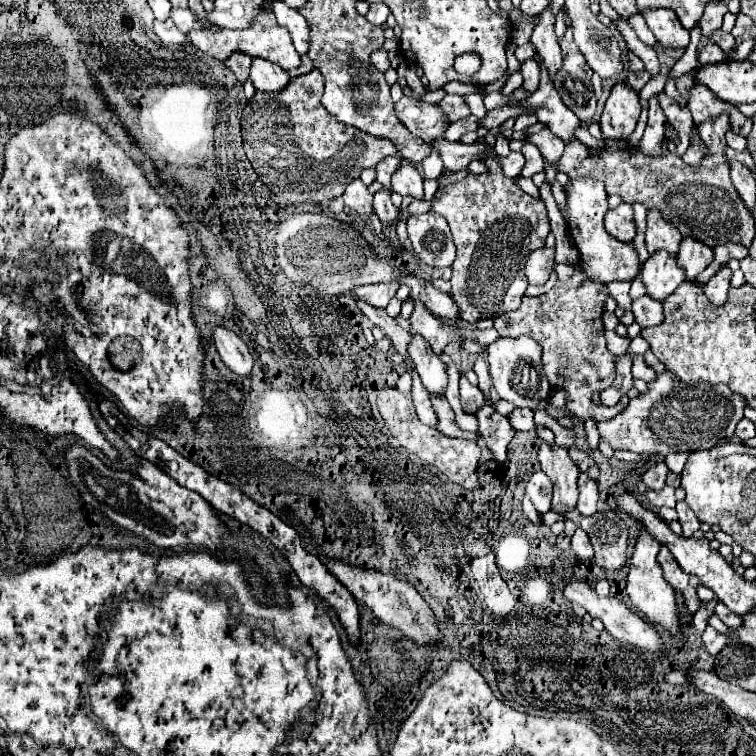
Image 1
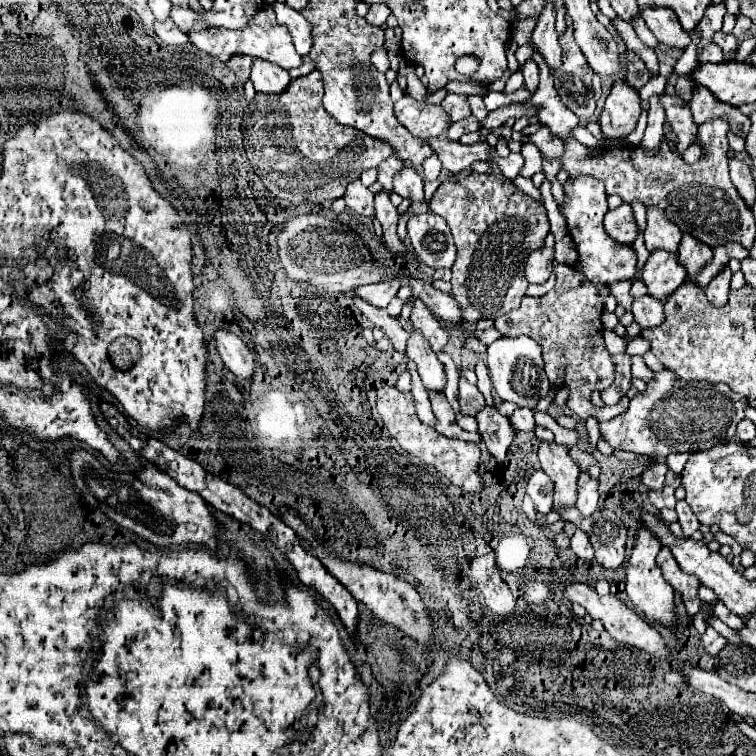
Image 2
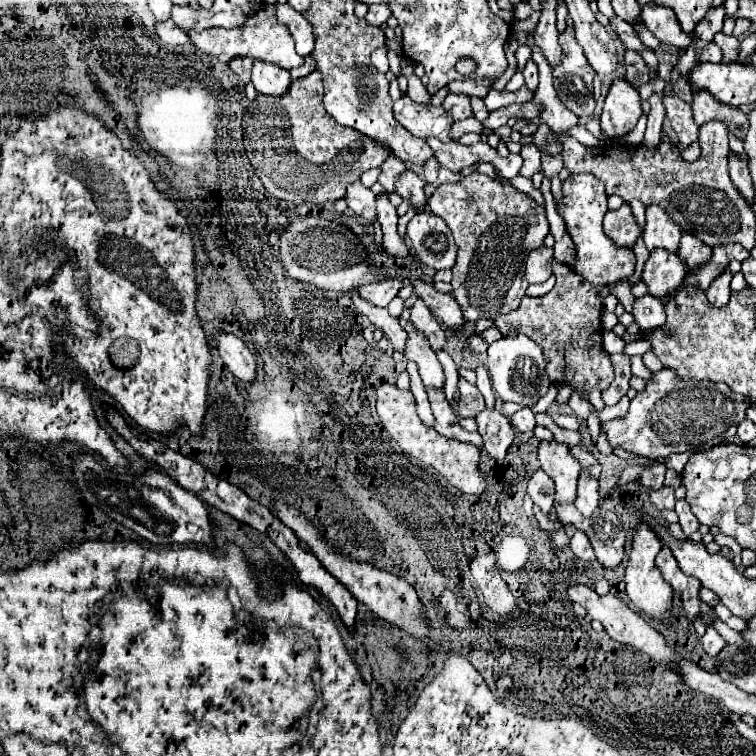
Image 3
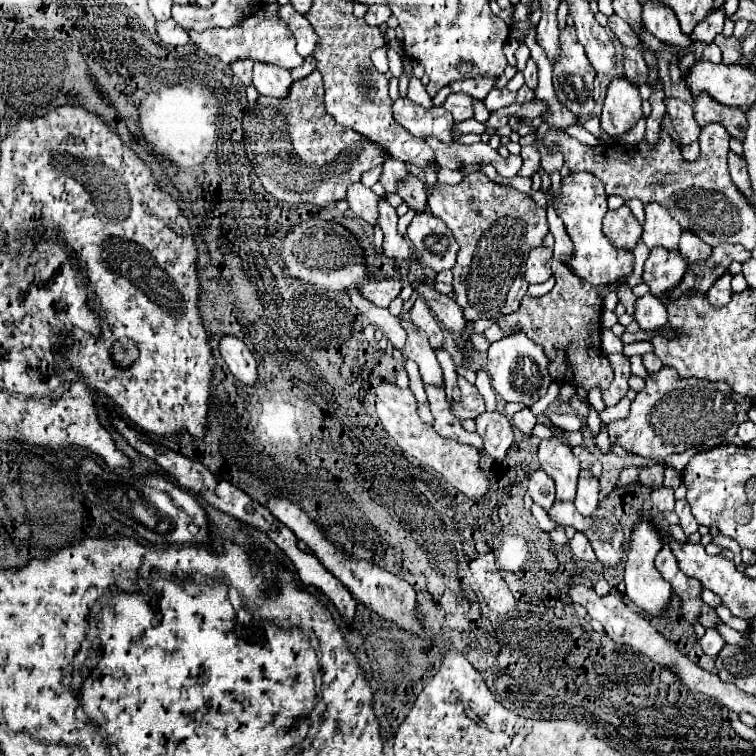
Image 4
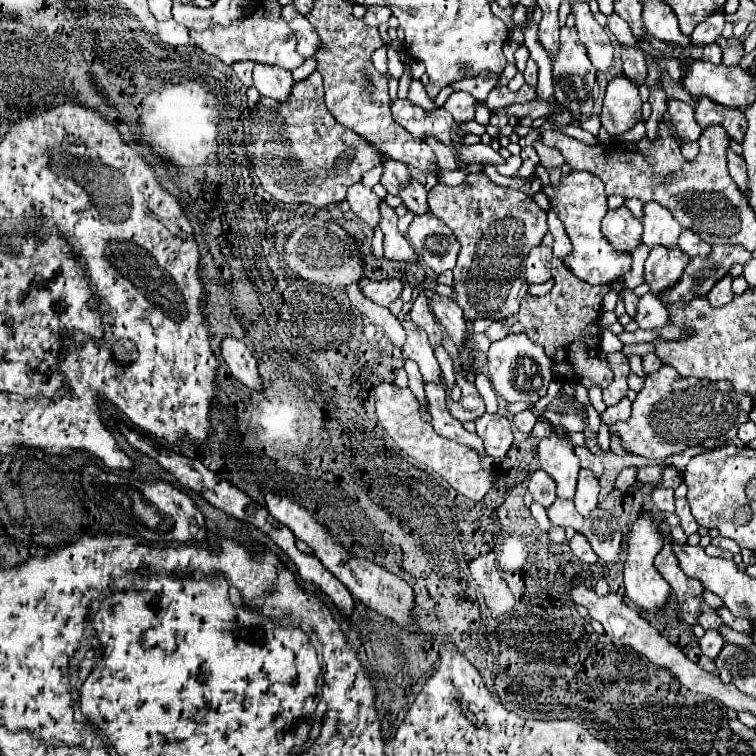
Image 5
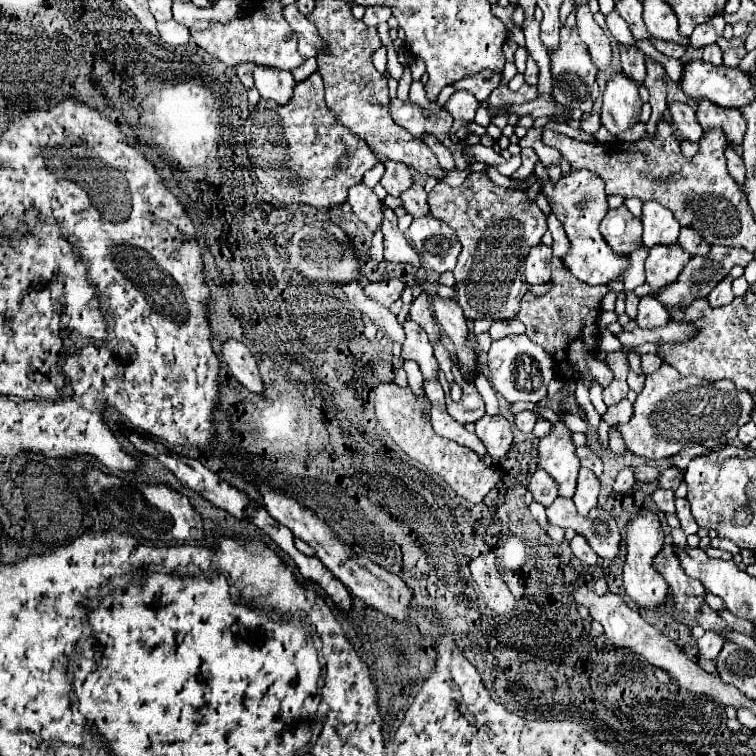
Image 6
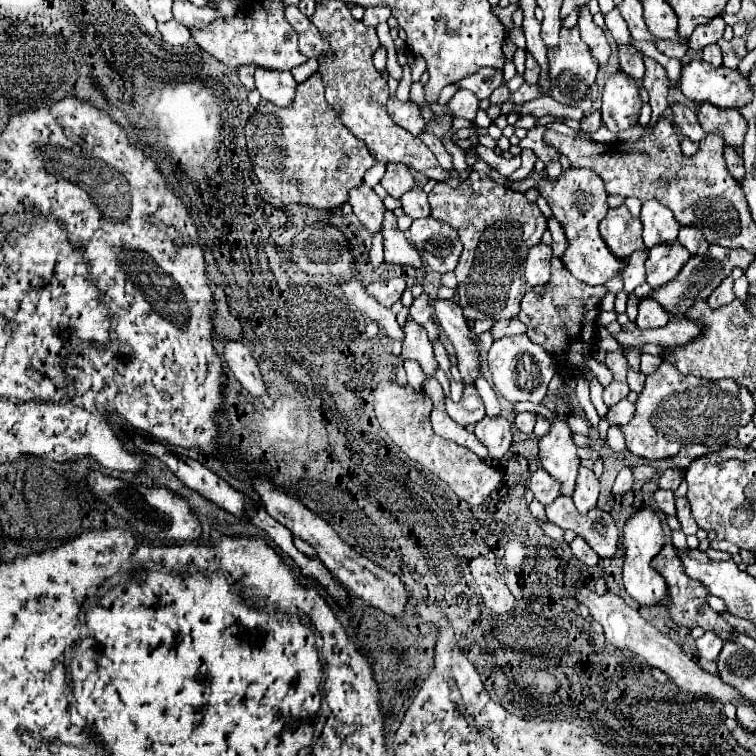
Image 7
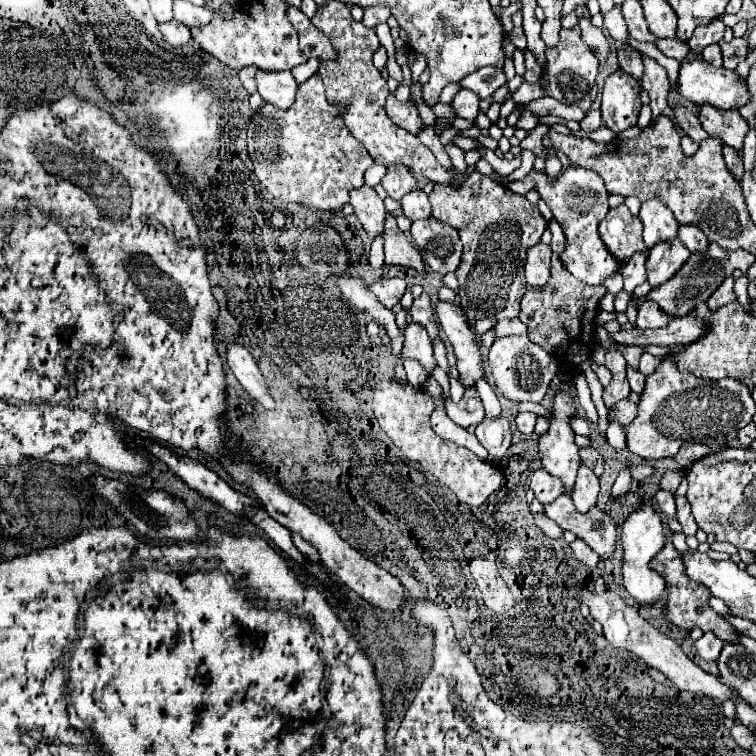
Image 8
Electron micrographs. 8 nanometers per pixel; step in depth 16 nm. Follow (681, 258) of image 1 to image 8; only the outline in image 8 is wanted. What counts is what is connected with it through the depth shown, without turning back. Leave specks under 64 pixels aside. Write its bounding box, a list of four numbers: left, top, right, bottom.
[678,224,708,252]

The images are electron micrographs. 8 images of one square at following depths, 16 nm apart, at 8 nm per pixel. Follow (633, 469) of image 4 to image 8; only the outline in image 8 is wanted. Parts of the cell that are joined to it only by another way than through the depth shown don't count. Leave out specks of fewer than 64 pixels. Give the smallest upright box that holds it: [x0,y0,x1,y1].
[612,468,632,500]

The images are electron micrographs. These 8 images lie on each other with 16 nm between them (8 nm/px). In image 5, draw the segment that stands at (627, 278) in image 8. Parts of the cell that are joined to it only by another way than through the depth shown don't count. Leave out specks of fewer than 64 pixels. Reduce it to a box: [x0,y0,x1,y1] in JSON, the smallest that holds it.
[622,244,650,290]

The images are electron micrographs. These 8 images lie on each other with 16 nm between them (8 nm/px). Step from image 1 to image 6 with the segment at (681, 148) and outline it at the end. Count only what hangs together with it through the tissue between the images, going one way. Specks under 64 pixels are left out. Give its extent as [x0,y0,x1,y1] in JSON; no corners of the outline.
[668,102,704,142]

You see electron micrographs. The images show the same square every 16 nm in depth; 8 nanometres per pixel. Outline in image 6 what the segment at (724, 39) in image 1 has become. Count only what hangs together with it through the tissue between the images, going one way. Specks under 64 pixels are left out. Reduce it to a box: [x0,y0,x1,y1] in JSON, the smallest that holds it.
[724,48,746,68]

